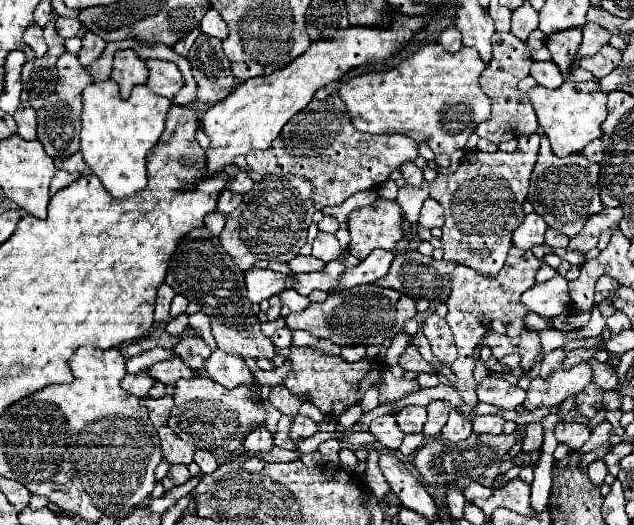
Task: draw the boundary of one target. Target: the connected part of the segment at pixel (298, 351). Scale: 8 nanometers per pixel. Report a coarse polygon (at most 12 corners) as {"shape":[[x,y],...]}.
{"shape":[[290,347],[284,385],[340,417],[378,385],[380,405],[420,391],[380,361]]}

